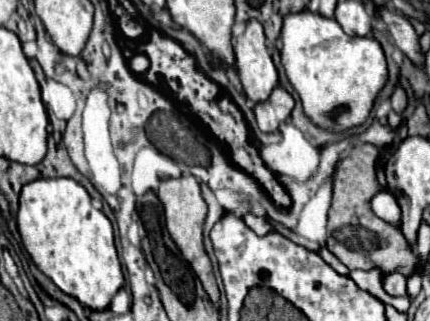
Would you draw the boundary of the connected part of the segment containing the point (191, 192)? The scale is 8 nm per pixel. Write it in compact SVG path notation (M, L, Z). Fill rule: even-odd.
M193 176L167 178L167 180L161 182L157 196L159 196L163 210L165 210L165 224L167 224L167 232L171 232L171 240L175 240L177 248L183 252L183 258L191 264L193 272L197 274L205 292L209 294L211 302L215 304L219 300L219 288L217 288L215 276L213 276L211 260L209 260L209 256L205 254L205 248L203 248L203 222L205 222L205 214L207 214L207 204L201 196L199 182Z

